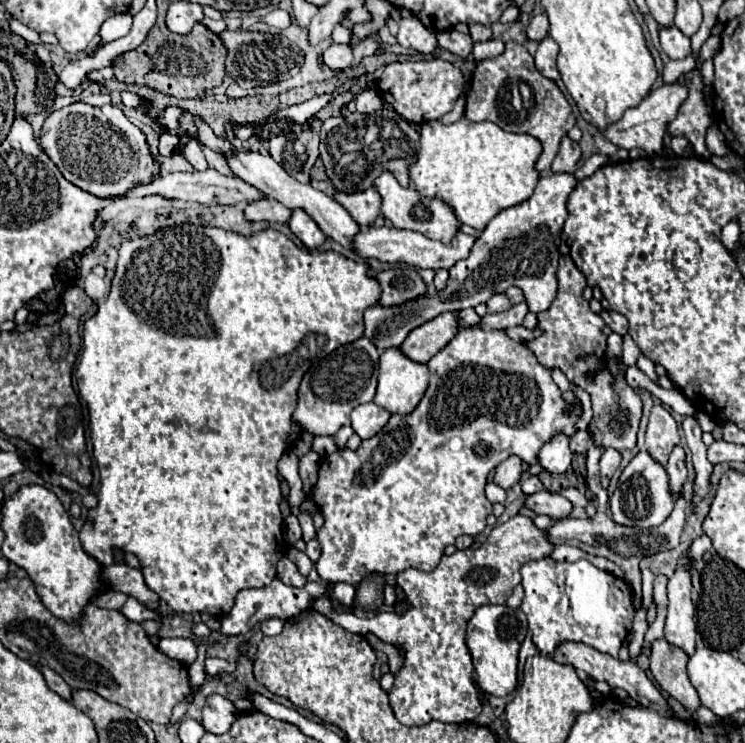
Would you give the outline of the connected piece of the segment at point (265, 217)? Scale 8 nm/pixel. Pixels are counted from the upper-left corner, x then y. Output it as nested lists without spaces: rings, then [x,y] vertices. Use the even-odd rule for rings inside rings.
[[[263,197],[253,201],[245,209],[245,217],[249,221],[273,221],[273,223],[287,223],[291,219],[291,209],[277,203],[275,199]]]

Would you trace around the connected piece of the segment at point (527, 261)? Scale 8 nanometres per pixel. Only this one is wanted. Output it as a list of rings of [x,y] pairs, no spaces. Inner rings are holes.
[[[545,175],[539,179],[535,193],[509,209],[495,215],[481,237],[475,241],[471,255],[449,269],[449,281],[437,293],[425,293],[411,301],[393,307],[373,305],[365,311],[365,337],[379,349],[401,347],[407,335],[419,325],[435,319],[447,311],[461,311],[487,303],[495,293],[503,293],[509,285],[517,285],[531,307],[531,313],[545,311],[557,295],[557,259],[559,259],[559,235],[567,219],[565,197],[571,195],[577,181],[573,175]]]

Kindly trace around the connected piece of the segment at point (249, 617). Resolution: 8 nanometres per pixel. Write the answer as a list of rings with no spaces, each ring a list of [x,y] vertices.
[[[273,579],[271,585],[261,587],[261,589],[245,589],[237,593],[237,603],[233,605],[233,609],[229,611],[229,615],[225,615],[221,619],[221,633],[225,635],[243,635],[247,633],[253,625],[261,623],[263,619],[269,617],[279,617],[279,619],[291,619],[293,615],[299,615],[301,611],[305,611],[309,607],[309,597],[317,597],[317,595],[327,595],[329,589],[321,583],[307,583],[303,589],[295,589],[289,585],[283,585],[279,579]]]

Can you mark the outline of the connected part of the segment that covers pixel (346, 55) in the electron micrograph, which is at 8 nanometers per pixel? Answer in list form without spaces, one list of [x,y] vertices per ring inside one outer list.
[[[329,45],[323,53],[325,65],[333,71],[345,71],[351,67],[353,61],[353,53],[349,49],[349,45]]]

